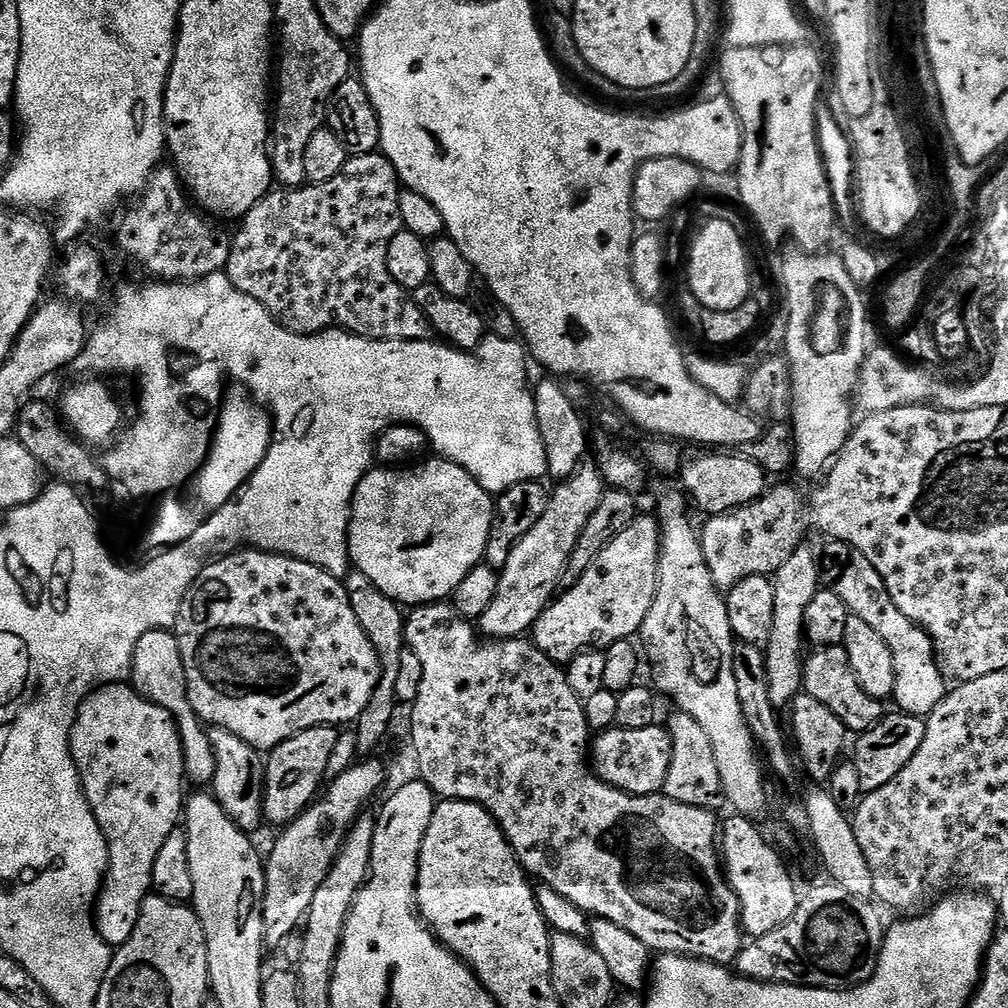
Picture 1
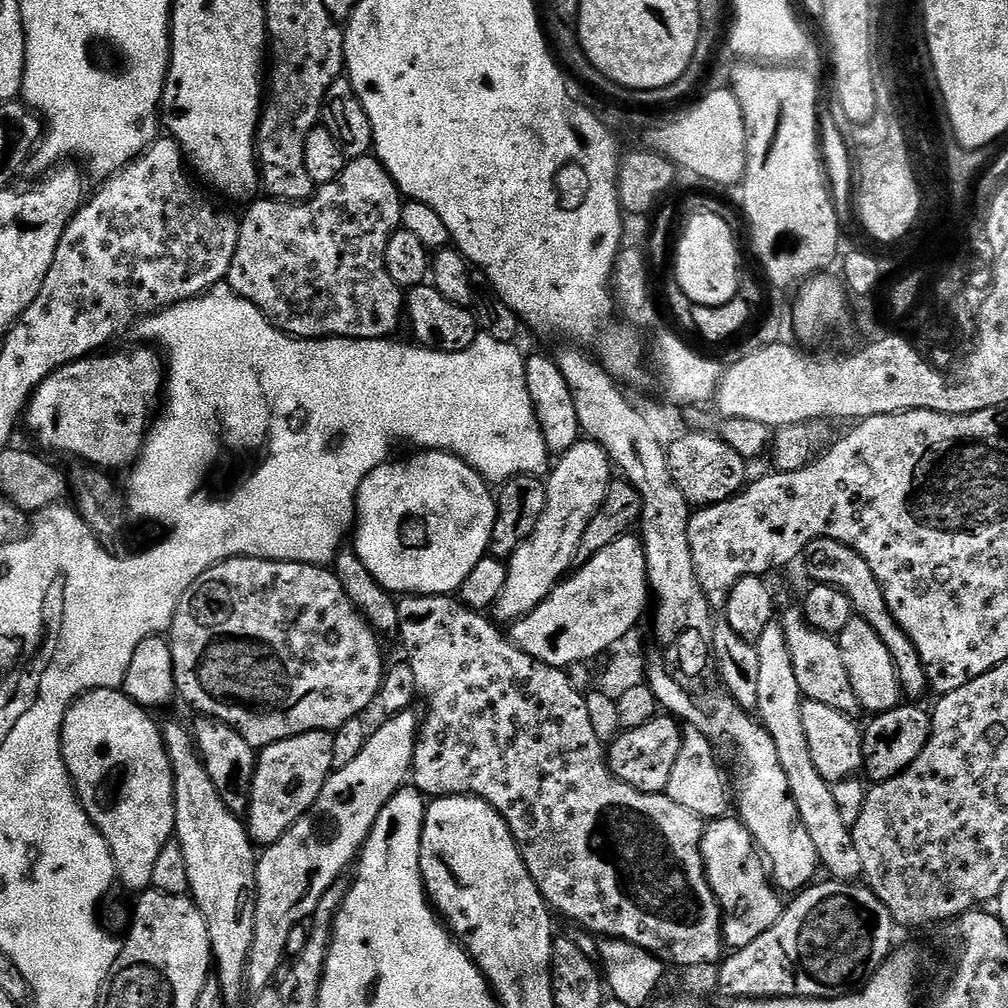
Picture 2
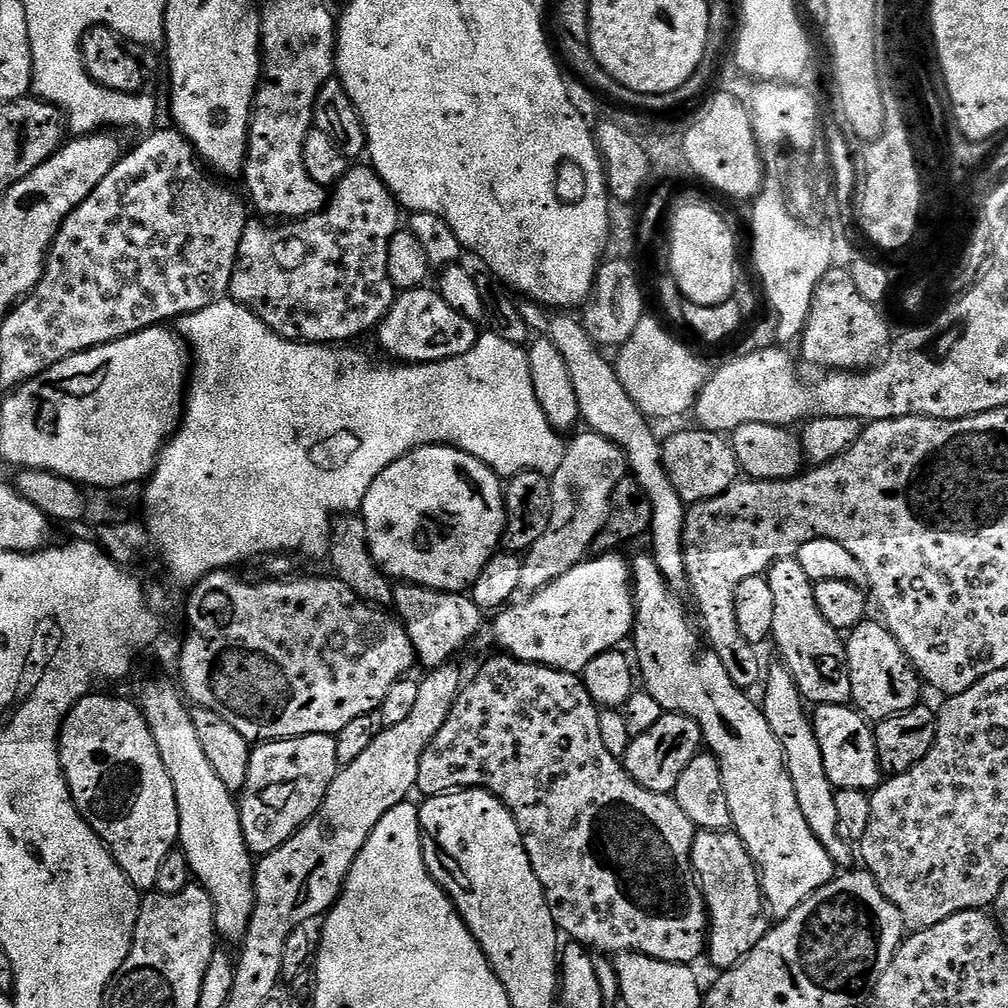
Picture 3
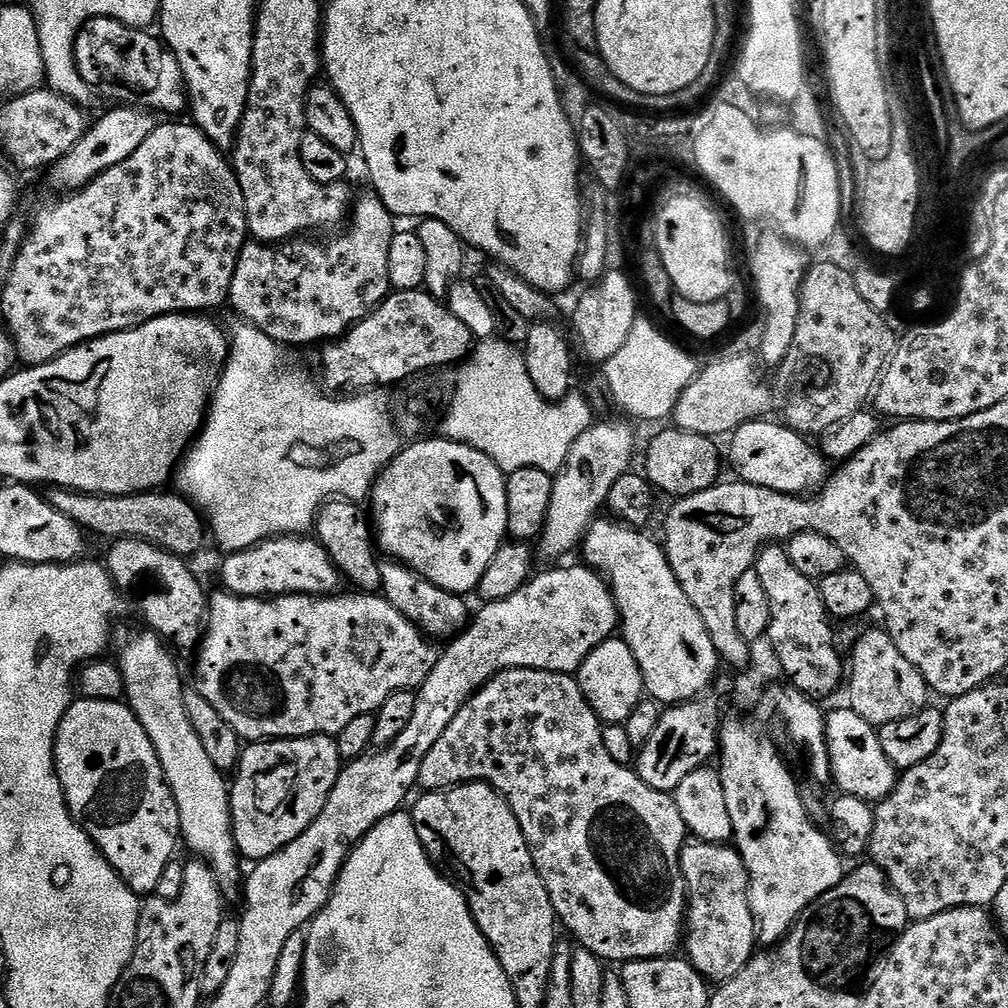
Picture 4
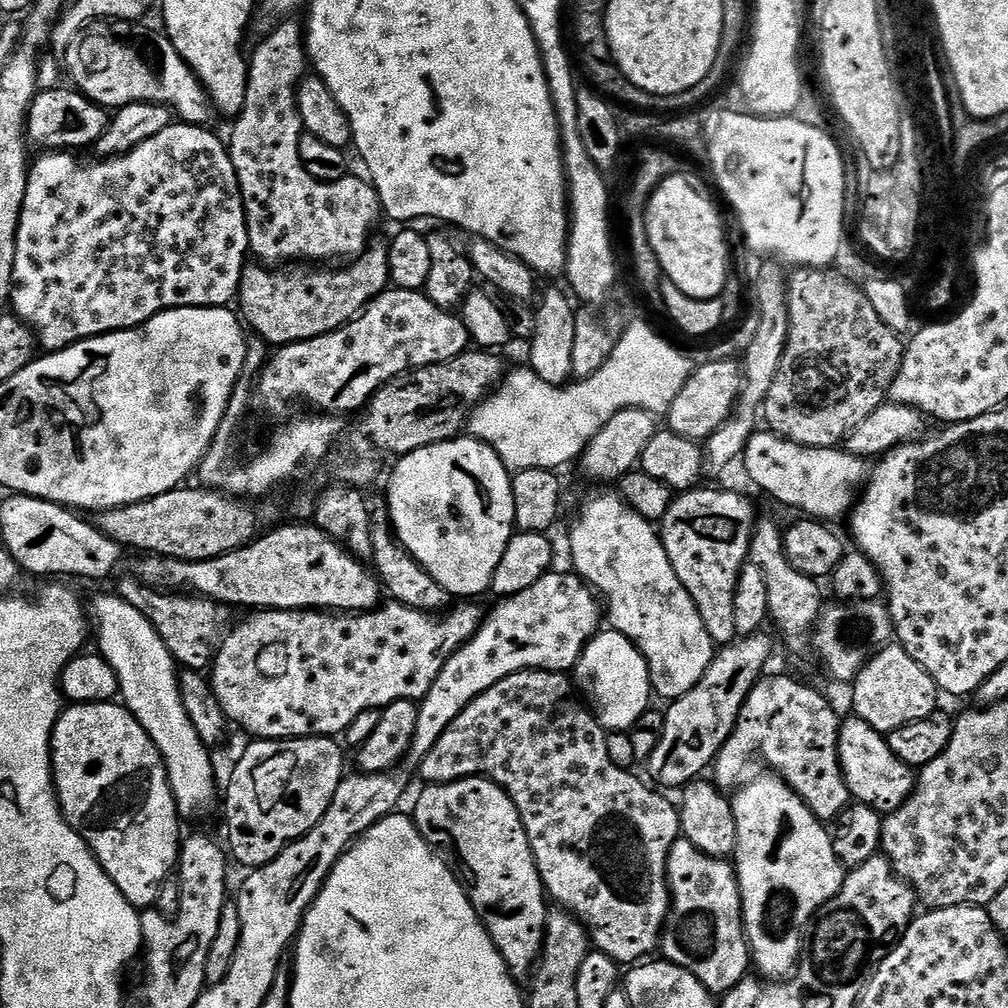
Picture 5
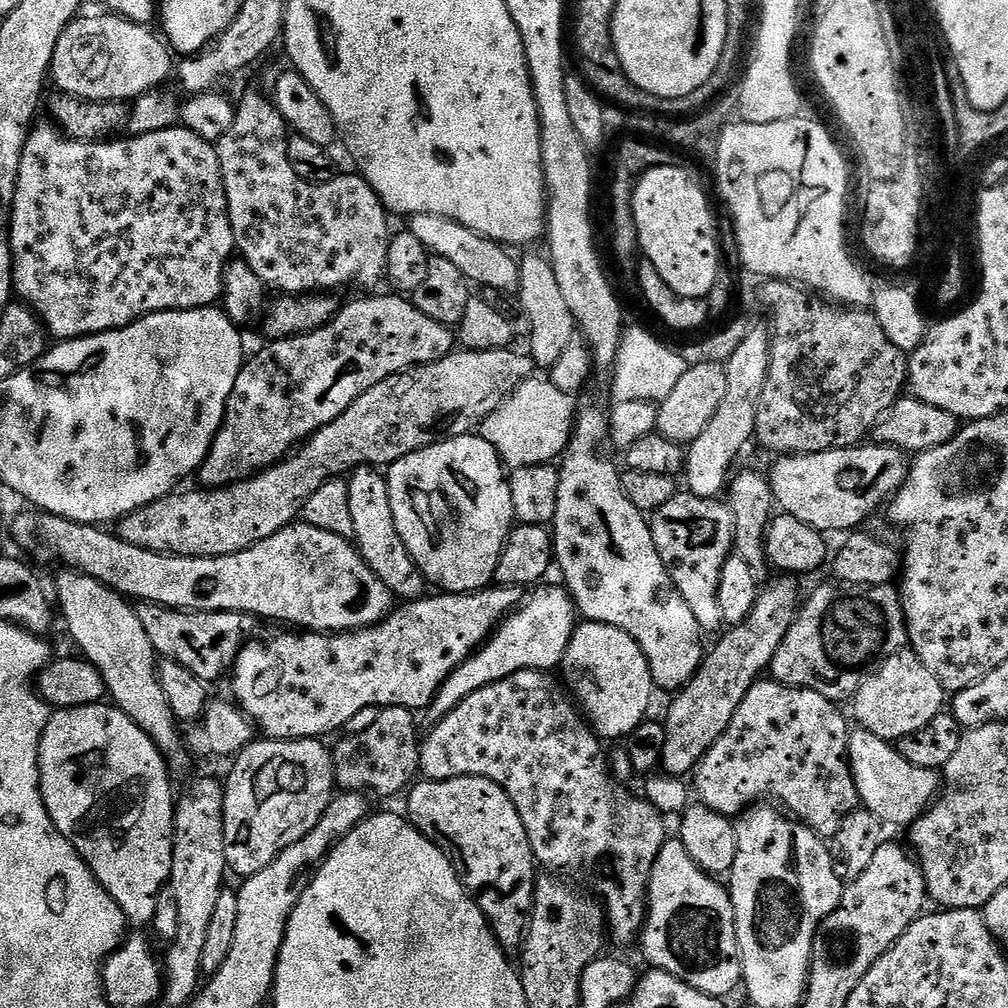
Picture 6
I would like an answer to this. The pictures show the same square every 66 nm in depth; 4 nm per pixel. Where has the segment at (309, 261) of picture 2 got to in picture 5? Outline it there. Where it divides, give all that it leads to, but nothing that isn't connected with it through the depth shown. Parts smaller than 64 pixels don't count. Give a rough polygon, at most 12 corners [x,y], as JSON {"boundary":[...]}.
{"boundary":[[388,246],[347,266],[260,262],[238,289],[268,346],[306,342],[389,287]]}

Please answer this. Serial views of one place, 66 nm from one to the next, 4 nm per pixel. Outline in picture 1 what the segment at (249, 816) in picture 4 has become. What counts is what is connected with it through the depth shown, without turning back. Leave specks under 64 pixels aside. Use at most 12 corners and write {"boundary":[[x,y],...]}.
{"boundary":[[311,728],[272,749],[264,819],[291,824],[317,799],[337,735]]}

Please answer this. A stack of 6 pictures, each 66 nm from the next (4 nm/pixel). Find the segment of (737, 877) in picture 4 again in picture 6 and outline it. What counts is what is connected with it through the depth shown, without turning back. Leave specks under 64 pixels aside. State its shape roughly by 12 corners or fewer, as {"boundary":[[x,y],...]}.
{"boundary":[[679,838],[652,867],[652,968],[728,998],[744,971],[734,902]]}

